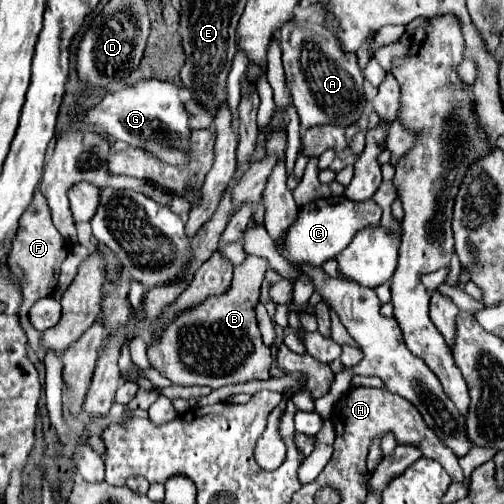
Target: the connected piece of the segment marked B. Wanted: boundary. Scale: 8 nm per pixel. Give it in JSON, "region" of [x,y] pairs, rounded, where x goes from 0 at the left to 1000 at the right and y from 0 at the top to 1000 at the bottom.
{"region":[[[490,508],[482,524],[466,528],[458,571],[442,587],[419,587],[419,591],[403,595],[399,603],[351,623],[323,651],[323,659],[308,667],[308,675],[292,690],[292,710],[296,710],[300,730],[315,734],[315,742],[335,750],[343,762],[355,762],[355,766],[395,762],[395,766],[419,766],[423,774],[438,770],[438,766],[494,758],[494,754],[530,754],[542,710],[538,710],[534,687],[526,687],[526,679],[518,671],[518,659],[514,659],[510,635],[506,635],[506,603],[514,603],[518,560],[522,560],[526,536],[530,536],[526,516],[518,516],[510,508]]]}

